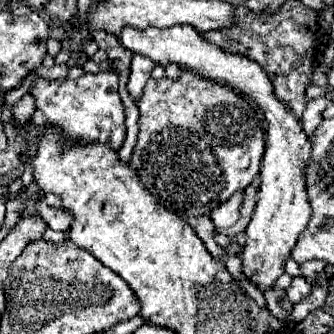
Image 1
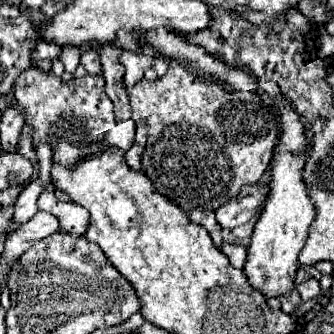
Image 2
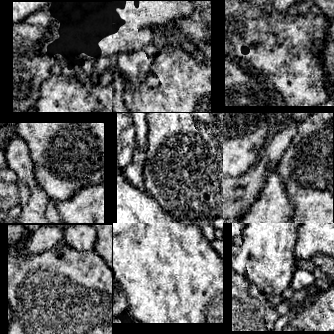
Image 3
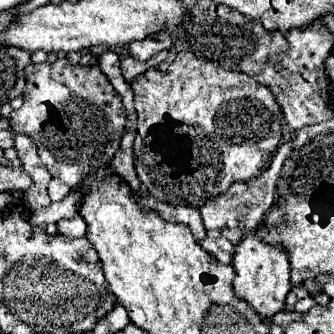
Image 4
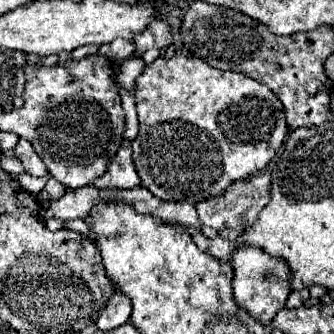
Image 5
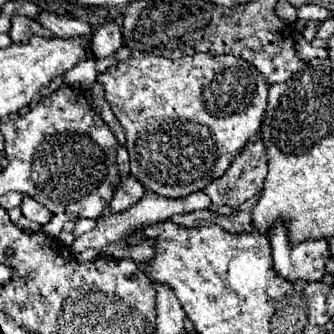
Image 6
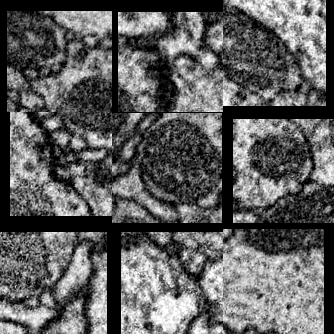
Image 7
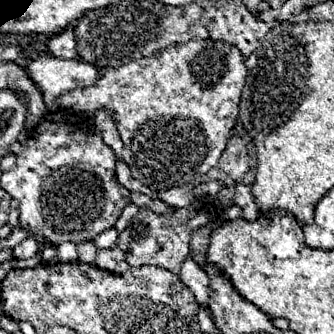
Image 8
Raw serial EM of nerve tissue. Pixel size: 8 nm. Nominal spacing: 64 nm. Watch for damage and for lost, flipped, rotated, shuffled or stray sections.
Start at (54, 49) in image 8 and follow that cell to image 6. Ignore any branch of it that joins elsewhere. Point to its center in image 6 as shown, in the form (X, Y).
(108, 39)

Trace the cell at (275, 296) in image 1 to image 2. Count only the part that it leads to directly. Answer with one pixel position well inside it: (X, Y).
(290, 305)

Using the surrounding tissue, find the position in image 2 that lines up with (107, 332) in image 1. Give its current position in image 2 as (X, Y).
(116, 330)

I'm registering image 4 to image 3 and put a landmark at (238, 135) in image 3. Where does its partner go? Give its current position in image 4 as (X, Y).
(244, 143)

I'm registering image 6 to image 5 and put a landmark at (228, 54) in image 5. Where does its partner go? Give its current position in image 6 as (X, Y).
(182, 39)

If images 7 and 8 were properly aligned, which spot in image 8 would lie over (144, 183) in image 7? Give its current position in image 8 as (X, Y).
(168, 193)

